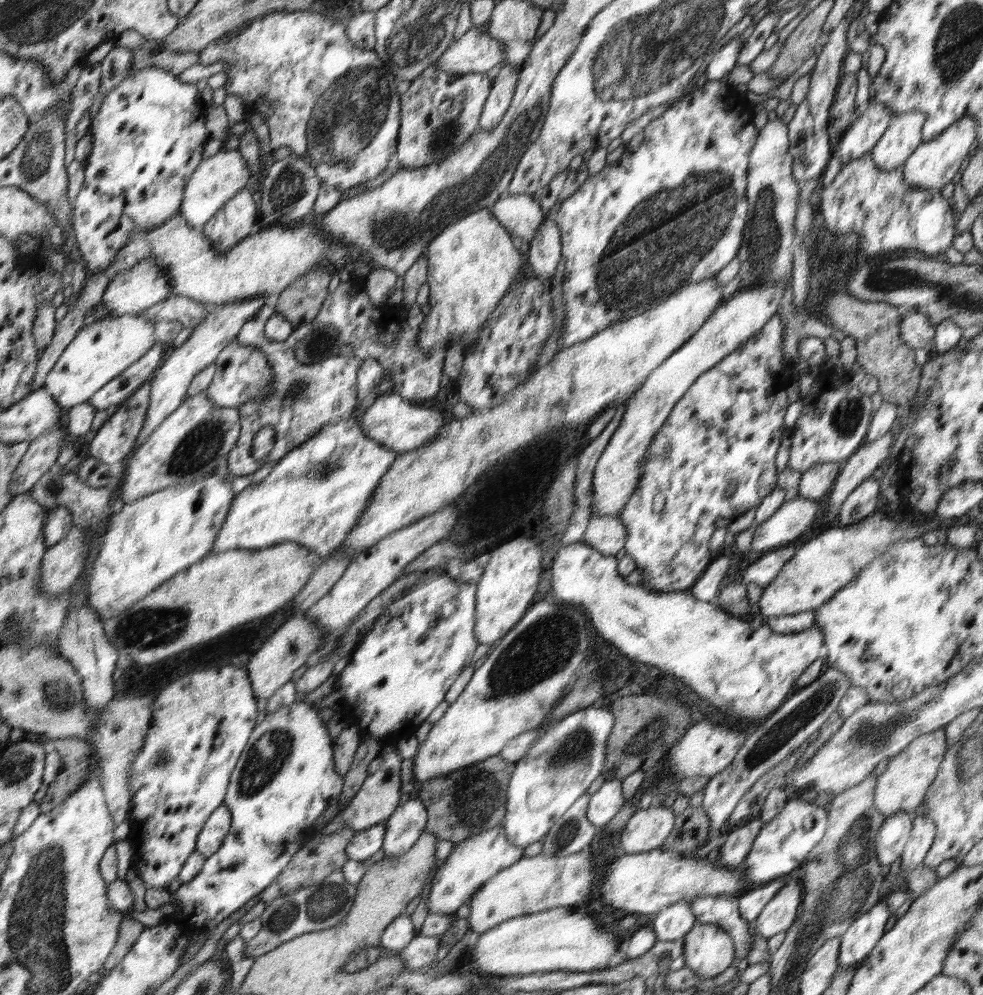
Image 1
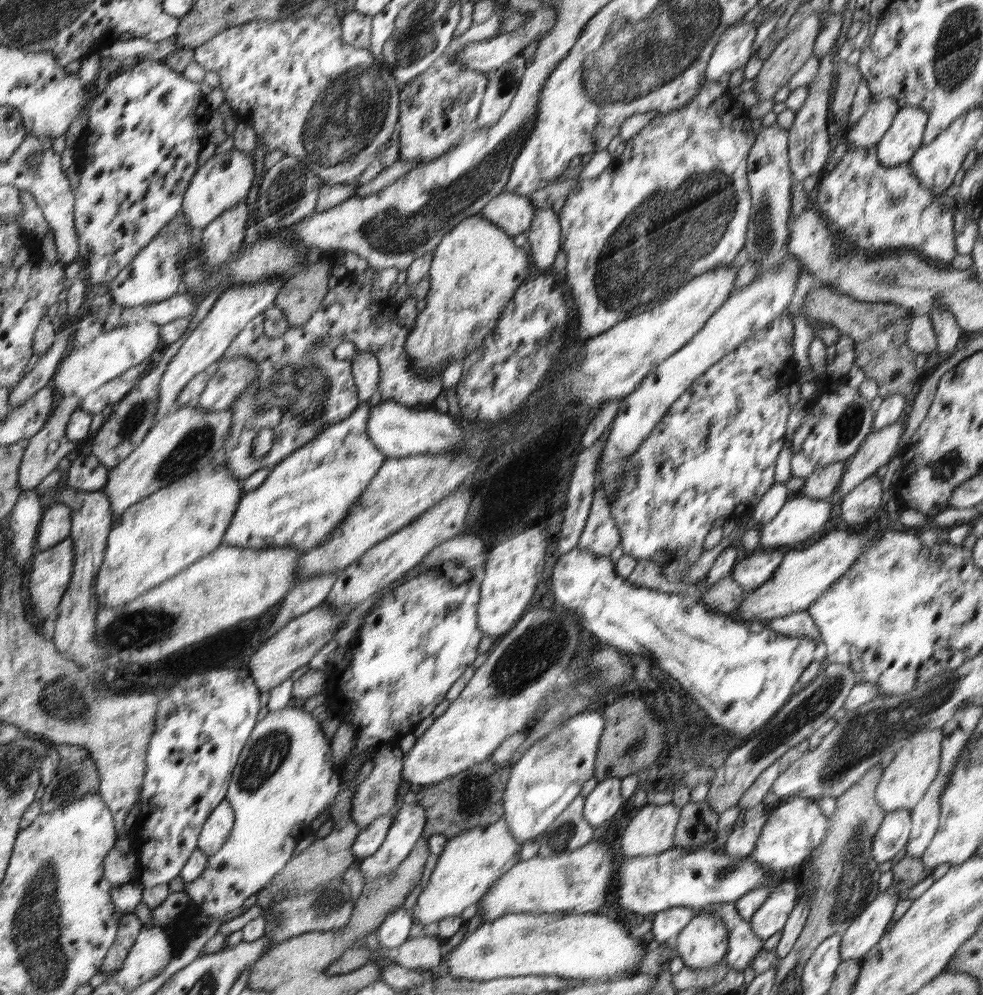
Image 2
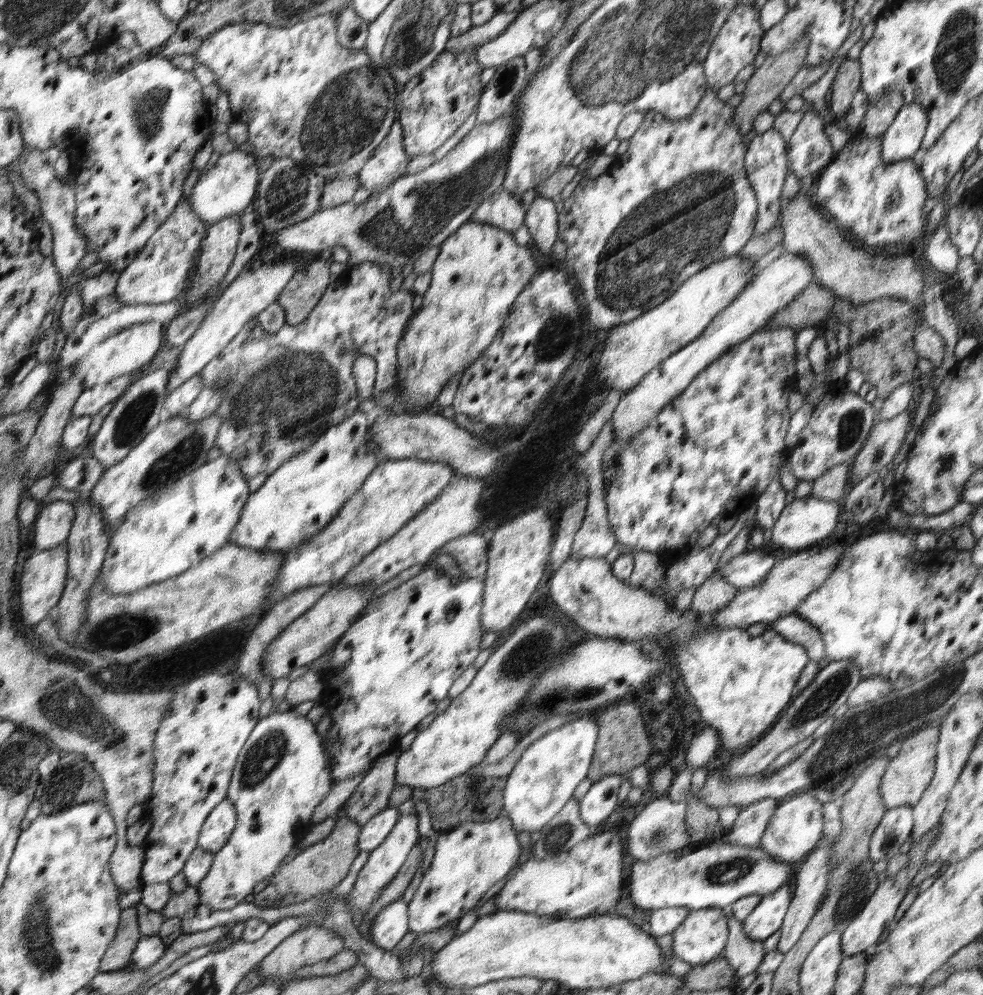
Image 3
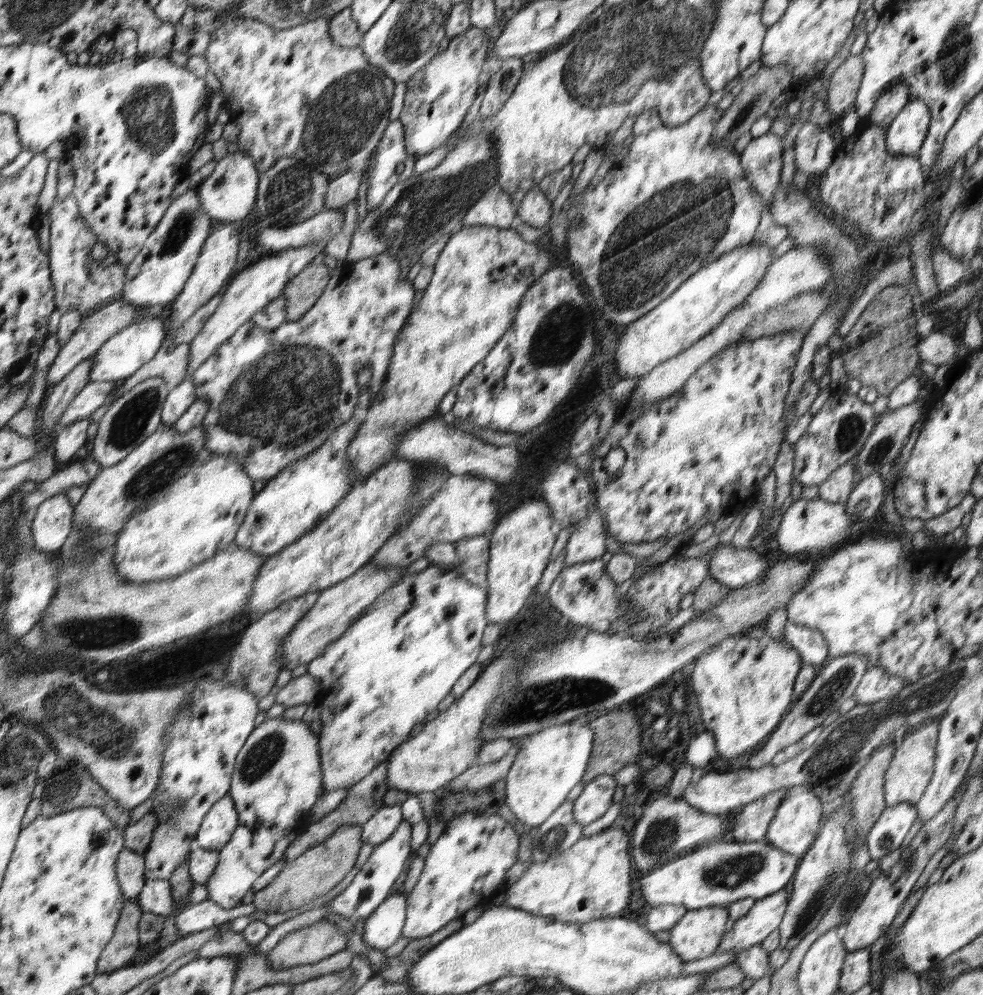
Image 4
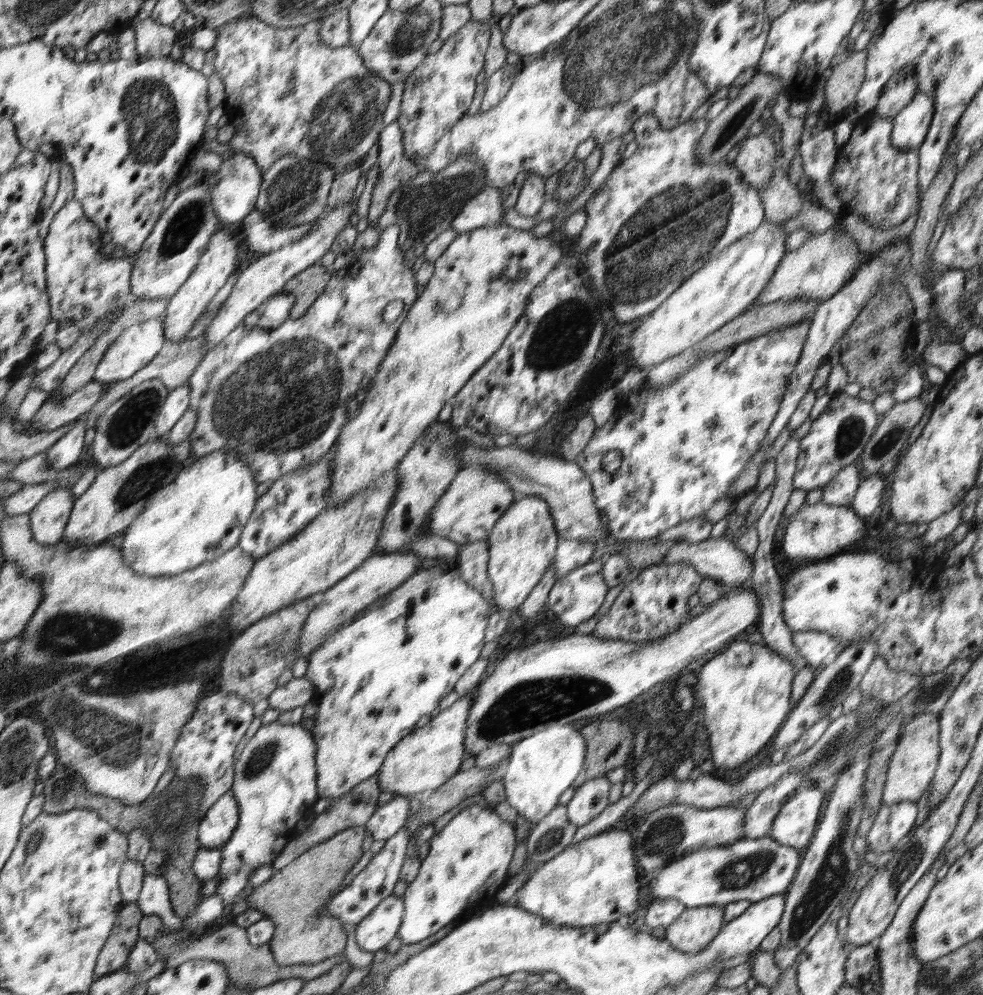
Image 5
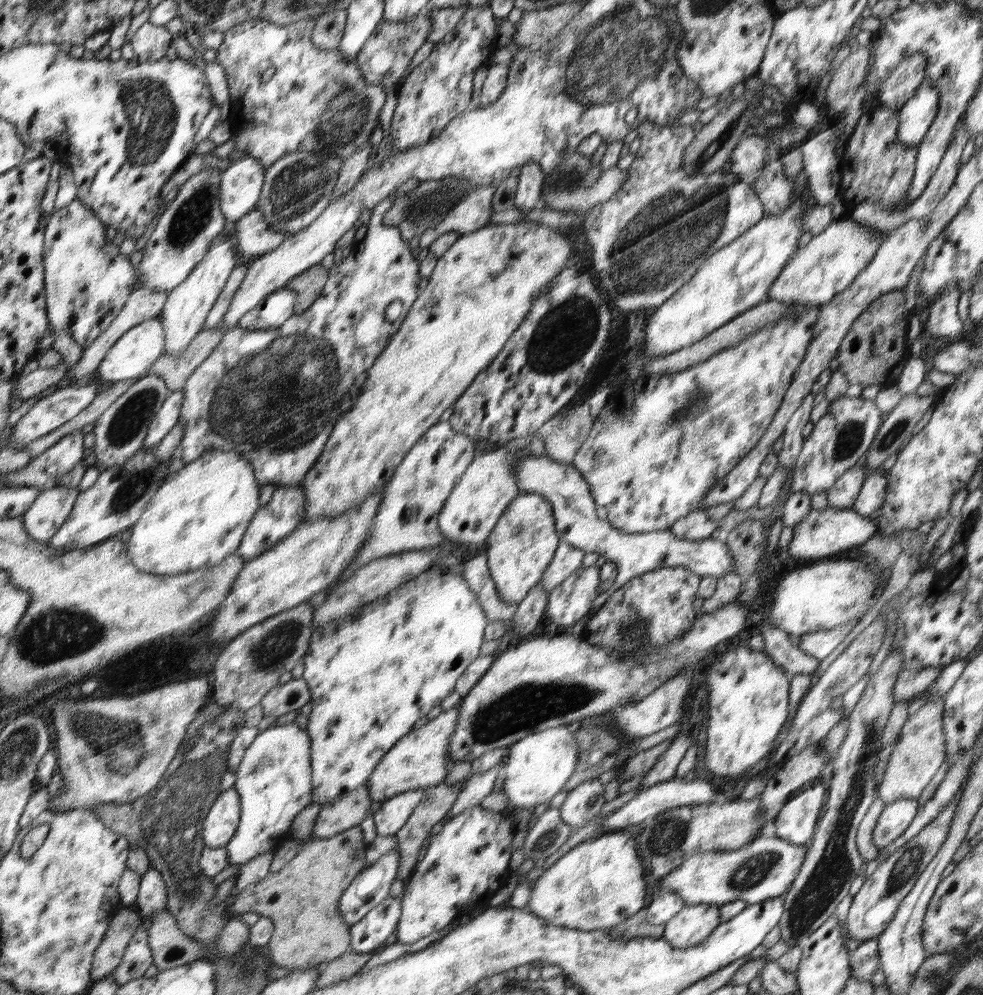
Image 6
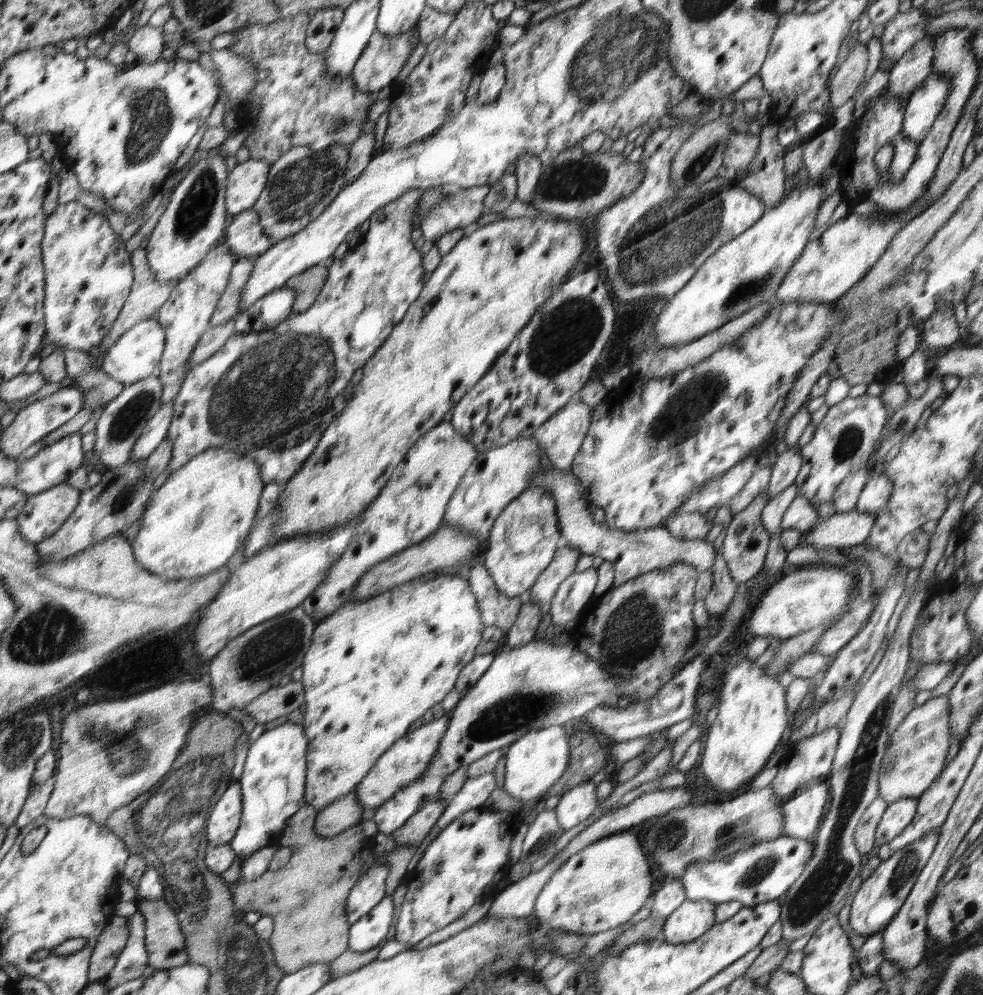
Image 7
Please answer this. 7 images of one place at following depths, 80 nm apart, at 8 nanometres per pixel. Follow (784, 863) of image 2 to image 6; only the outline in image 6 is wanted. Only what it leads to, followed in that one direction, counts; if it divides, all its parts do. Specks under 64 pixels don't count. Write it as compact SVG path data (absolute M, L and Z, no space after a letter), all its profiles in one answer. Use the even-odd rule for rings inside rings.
M822 779L808 780L791 792L786 805L776 816L770 833L798 846L808 845L813 838L824 806L827 790Z

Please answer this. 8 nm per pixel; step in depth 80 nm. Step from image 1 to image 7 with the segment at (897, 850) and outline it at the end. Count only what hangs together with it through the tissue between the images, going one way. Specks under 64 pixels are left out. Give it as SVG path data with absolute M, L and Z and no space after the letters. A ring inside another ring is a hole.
M906 798L890 804L875 833L875 842L882 846L894 839L906 826L909 826L916 814L918 800Z

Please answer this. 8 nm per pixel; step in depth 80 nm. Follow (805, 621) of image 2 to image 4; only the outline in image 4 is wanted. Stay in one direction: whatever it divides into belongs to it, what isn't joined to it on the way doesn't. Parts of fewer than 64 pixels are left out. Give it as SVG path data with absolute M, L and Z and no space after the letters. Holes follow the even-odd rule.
M787 620L784 640L795 648L804 664L820 666L828 658L829 648L822 632Z

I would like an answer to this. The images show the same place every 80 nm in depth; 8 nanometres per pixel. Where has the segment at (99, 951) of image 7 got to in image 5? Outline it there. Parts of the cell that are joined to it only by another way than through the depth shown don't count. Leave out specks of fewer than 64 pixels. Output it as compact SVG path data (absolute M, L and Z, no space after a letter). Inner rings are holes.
M136 902L128 903L119 912L111 937L100 951L94 970L96 978L123 968L134 943L139 938L139 924L144 915Z

